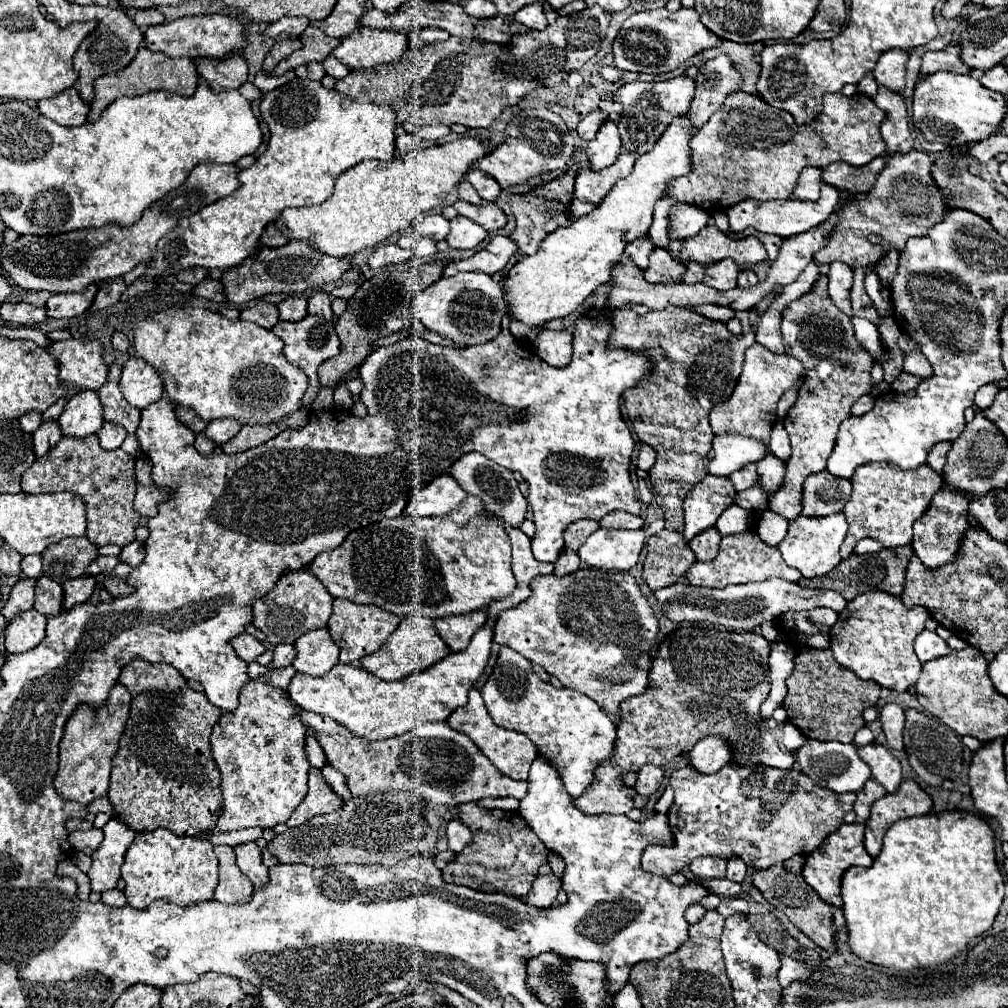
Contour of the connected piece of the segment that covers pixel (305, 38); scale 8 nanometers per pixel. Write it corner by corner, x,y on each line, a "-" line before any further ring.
308,26
306,32
300,38
302,38
302,48
296,50
296,52
292,52
288,58
284,58
268,76
282,76
286,70
296,68
296,66
306,64
306,62
312,62
312,60
322,62
340,44
340,40
328,38
316,26

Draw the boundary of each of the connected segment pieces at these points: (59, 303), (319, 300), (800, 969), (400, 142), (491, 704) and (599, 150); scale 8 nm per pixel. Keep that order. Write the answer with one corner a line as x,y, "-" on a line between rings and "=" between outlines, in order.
92,284
92,286
88,286
88,290
82,290
76,294
54,294
54,296
50,296
46,302
48,318
74,318
74,316
84,314
92,306
96,292
98,292
98,286
=
314,292
308,298
308,314
316,314
316,316
322,316
322,318
332,318
330,296
326,292
=
782,958
782,966
778,970
778,982
782,986
788,986
790,982
794,980
800,980
800,978
808,978
808,974
812,972
814,968
812,966
804,966
800,960
796,958
=
402,132
402,134
396,138
396,148
398,148
400,152
406,152
406,150
416,150
416,148
418,148
418,142
414,140
414,136
412,136
412,134
=
508,646
500,648
496,666
482,686
482,698
494,724
526,734
536,744
538,754
548,758
560,770
564,786
572,798
580,798
588,790
596,766
614,754
616,724
606,712
580,692
542,682
534,674
532,662
=
606,120
596,138
588,142
588,160
590,160
590,166
596,168
596,170
602,170
610,164
616,162
618,154
620,154
620,148
622,148
622,140
620,140
620,132
618,132
618,124
614,120

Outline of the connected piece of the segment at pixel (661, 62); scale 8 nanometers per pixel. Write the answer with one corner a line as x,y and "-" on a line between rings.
666,8
644,10
632,14
620,28
614,38
614,66
618,70
628,72
646,72
646,74
664,74
676,70
690,56
718,46
720,40
712,34
702,22
696,10
680,8
678,12
670,12

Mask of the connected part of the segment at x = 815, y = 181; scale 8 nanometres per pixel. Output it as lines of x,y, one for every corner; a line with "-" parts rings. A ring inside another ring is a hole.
804,168
796,186
794,186
792,198
796,198
796,200
816,200
820,196
820,182
822,182
820,174
822,174
820,168

